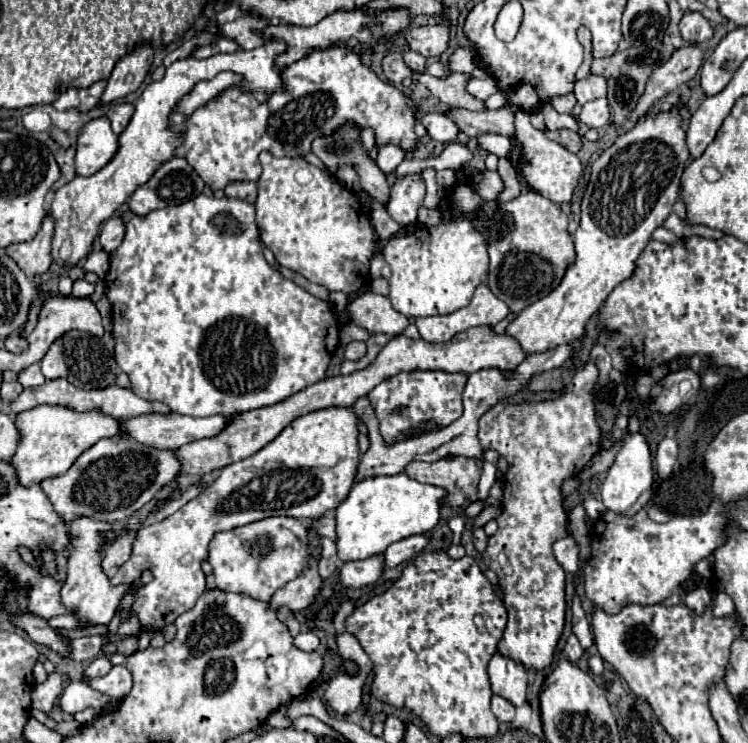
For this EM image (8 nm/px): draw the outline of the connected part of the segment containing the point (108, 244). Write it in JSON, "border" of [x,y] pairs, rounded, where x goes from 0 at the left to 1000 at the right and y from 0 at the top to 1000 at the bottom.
{"border":[[[151,291],[146,293],[138,307],[135,307],[135,315],[132,315],[132,326],[138,331],[140,339],[151,339],[167,320],[167,301],[159,291]]]}

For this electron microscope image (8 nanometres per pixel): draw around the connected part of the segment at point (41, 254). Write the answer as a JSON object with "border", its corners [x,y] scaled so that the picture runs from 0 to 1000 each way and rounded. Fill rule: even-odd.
{"border":[[[63,288],[55,310],[49,312],[49,318],[44,323],[28,326],[28,328],[15,328],[7,334],[7,339],[25,355],[25,361],[39,374],[49,374],[49,371],[60,369],[68,358],[68,347],[66,347],[68,320],[71,320],[71,296]]]}

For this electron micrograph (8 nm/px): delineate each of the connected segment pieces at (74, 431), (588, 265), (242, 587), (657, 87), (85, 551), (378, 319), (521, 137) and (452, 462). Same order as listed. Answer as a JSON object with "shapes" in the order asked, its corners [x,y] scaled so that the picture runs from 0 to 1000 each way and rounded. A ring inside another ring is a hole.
{"shapes":[[[[49,546],[44,552],[25,555],[20,560],[20,571],[25,579],[25,598],[20,614],[15,616],[15,624],[28,654],[44,654],[60,643],[87,638],[95,624],[130,592],[162,584],[159,565],[154,563],[140,563],[140,557],[130,552],[100,555],[82,546]]],[[[908,143],[897,151],[865,156],[860,164],[854,162],[841,178],[830,180],[817,199],[811,199],[795,218],[790,229],[790,242],[785,248],[779,272],[777,272],[777,299],[771,312],[766,315],[771,347],[769,355],[761,358],[753,380],[729,401],[705,412],[678,441],[675,450],[689,455],[702,476],[731,474],[750,463],[763,463],[766,458],[782,450],[782,436],[787,428],[806,412],[811,396],[830,382],[836,374],[846,369],[849,350],[857,336],[865,331],[876,307],[886,301],[894,291],[900,275],[908,261],[908,242],[916,229],[916,215],[921,215],[921,202],[916,197],[916,167],[908,156]]],[[[362,694],[287,719],[279,732],[279,759],[290,791],[360,810],[370,791],[381,789],[408,764],[408,713],[397,697]]],[[[929,59],[902,67],[897,81],[892,86],[886,86],[884,92],[878,92],[873,97],[873,102],[868,105],[862,127],[854,132],[852,148],[846,148],[846,153],[841,159],[841,170],[849,167],[852,159],[857,159],[878,132],[889,129],[892,124],[905,121],[910,113],[924,108],[932,100],[932,94],[937,92],[940,78],[943,78],[943,70]]],[[[103,697],[100,703],[92,705],[92,716],[98,721],[98,740],[95,740],[95,748],[92,748],[92,764],[90,764],[90,781],[87,786],[82,789],[82,810],[87,818],[95,821],[95,826],[108,837],[108,840],[116,840],[116,843],[127,843],[127,840],[138,840],[143,843],[148,837],[148,832],[154,829],[154,821],[156,816],[162,813],[162,805],[170,794],[170,789],[148,789],[146,786],[146,778],[138,773],[135,767],[135,746],[138,746],[138,724],[135,724],[135,713],[146,713],[151,708],[146,708],[143,703],[130,703],[130,700],[122,700],[122,697]]],[[[443,393],[440,408],[449,420],[469,420],[472,433],[491,441],[496,450],[533,452],[547,439],[547,431],[523,412],[517,398],[488,393],[469,404],[457,393]]],[[[694,148],[689,153],[689,172],[691,172],[691,188],[699,197],[699,215],[694,221],[697,234],[702,237],[705,248],[718,256],[721,261],[726,261],[729,266],[739,269],[742,275],[750,272],[761,272],[766,264],[766,256],[779,234],[779,223],[771,207],[761,205],[758,199],[753,199],[750,194],[729,186],[729,178],[715,175],[707,164],[707,153],[702,148]]],[[[603,614],[584,622],[547,622],[539,635],[557,649],[592,657],[598,662],[598,673],[592,670],[590,678],[614,684],[619,681],[619,670],[627,670],[627,676],[638,673],[643,633],[646,622],[640,616]]]]}

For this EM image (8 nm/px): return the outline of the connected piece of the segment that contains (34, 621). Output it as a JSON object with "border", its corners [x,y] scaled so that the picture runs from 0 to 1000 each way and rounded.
{"border":[[[31,826],[31,829],[23,829],[17,832],[17,837],[31,845],[39,859],[44,864],[52,864],[52,867],[60,867],[66,872],[71,872],[74,878],[79,878],[82,883],[90,883],[90,864],[92,859],[84,859],[84,856],[76,856],[74,848],[63,840],[63,834],[52,832],[52,829],[44,829],[44,826]]]}

